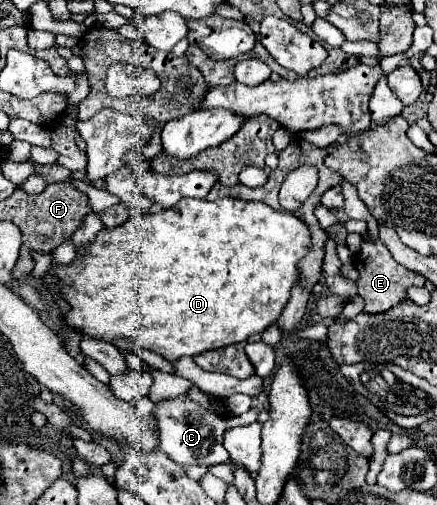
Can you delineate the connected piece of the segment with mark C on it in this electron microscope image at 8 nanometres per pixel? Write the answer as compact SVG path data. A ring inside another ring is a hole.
M178 395L174 399L164 399L156 403L154 417L158 419L160 427L160 449L174 459L178 465L216 465L228 461L228 451L222 445L222 433L234 425L236 421L224 421L222 417L206 411L202 405L192 401L188 395Z

